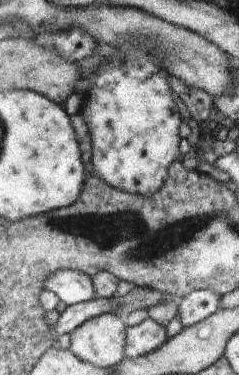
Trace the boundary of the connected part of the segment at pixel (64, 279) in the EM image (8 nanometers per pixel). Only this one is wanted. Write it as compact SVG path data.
M58 269L51 272L45 290L53 292L67 306L91 301L97 296L92 278L77 270Z

